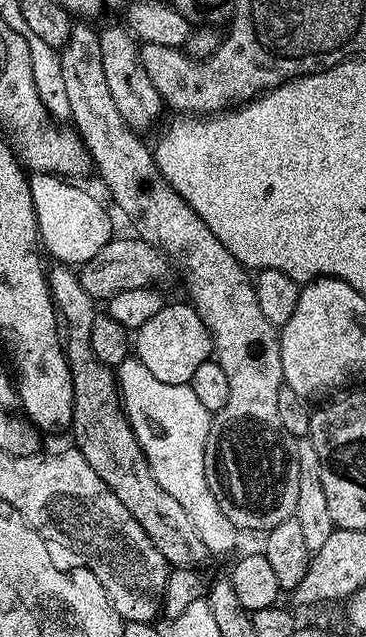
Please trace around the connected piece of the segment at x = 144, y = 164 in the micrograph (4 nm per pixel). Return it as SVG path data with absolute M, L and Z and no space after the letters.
M86 21L75 22L66 33L66 44L60 48L58 57L64 77L64 93L68 96L69 122L74 122L73 130L90 152L93 166L96 171L98 167L98 175L102 178L103 185L110 190L115 205L134 226L133 234L157 247L177 270L178 267L182 270L182 275L186 278L186 287L190 290L189 302L214 339L213 358L220 369L228 373L228 405L224 405L224 409L213 416L204 453L204 473L208 489L212 489L212 497L216 497L220 509L224 509L224 517L228 517L228 521L232 521L235 527L243 532L268 532L288 518L288 501L300 497L298 444L280 423L277 409L277 391L284 384L279 328L274 327L272 321L268 321L268 317L264 317L260 310L251 272L236 261L232 253L228 253L228 249L224 249L222 242L204 225L204 221L191 209L188 201L184 201L184 197L176 193L174 186L154 163L151 148L145 147L134 136L137 134L120 117L116 101L112 101L112 93L108 89L108 80L104 78L100 37L98 31L90 26Z

